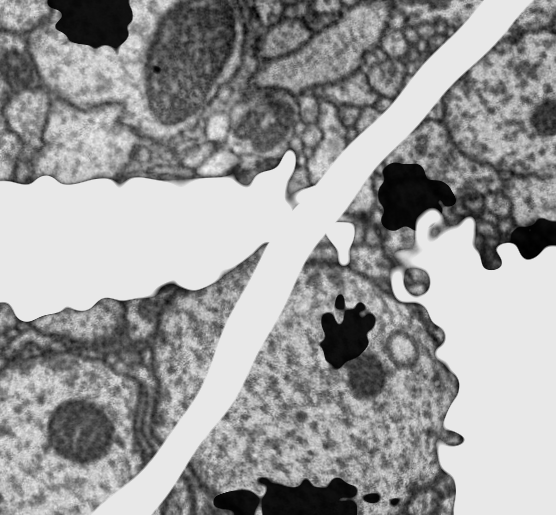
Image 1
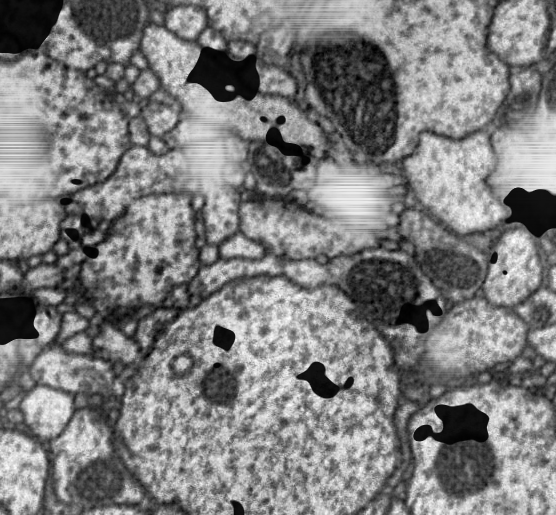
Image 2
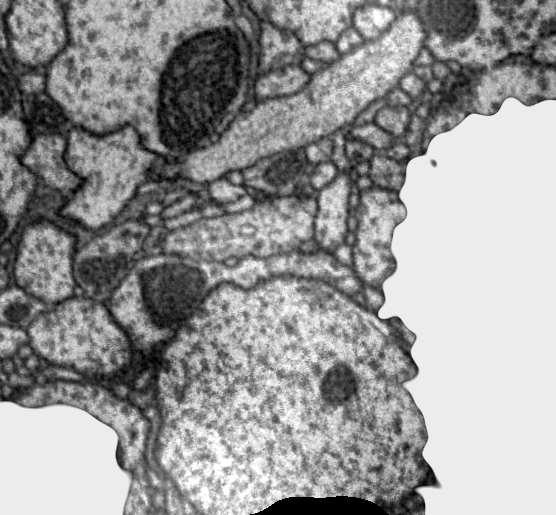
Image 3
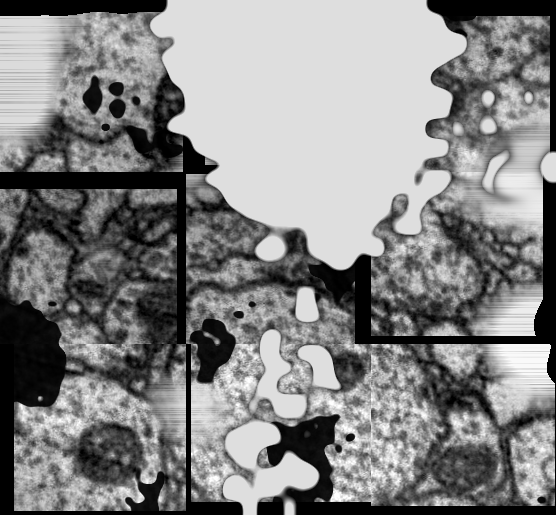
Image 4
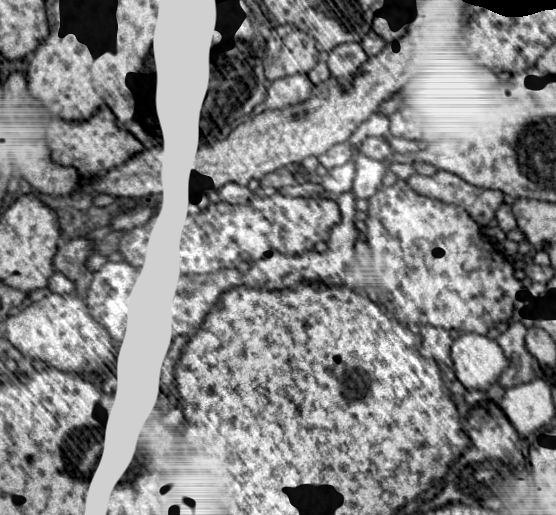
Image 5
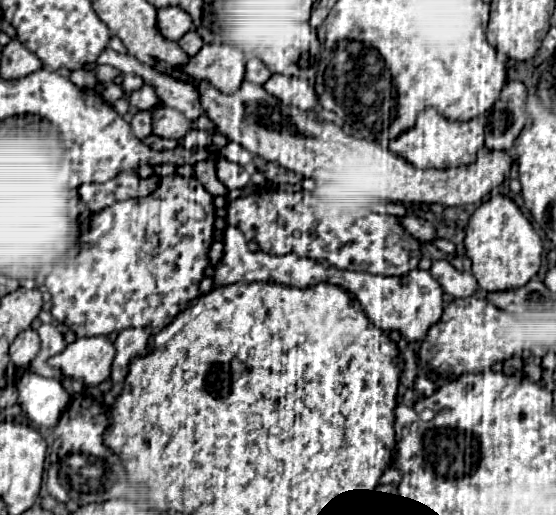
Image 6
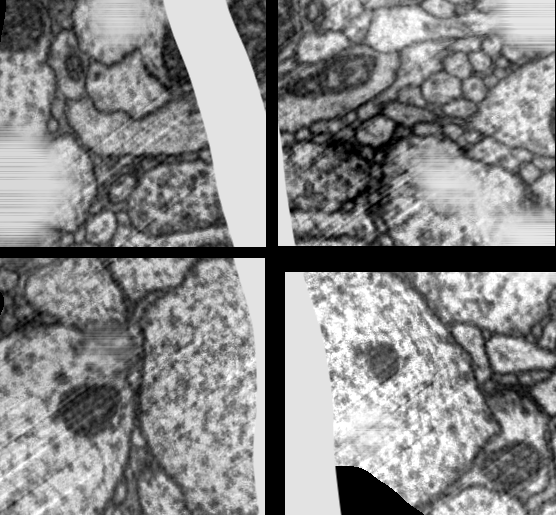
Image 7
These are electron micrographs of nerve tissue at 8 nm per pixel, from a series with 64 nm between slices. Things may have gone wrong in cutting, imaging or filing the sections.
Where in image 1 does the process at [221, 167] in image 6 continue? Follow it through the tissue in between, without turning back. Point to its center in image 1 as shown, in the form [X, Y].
[313, 135]

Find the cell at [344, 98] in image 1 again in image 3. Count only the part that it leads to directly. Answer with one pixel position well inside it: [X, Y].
[369, 133]

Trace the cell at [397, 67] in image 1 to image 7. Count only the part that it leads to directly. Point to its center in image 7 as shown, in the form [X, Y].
[442, 88]

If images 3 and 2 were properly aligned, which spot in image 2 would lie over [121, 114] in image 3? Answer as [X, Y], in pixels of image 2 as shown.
[434, 114]

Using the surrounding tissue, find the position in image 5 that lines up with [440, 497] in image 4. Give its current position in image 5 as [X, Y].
[461, 510]

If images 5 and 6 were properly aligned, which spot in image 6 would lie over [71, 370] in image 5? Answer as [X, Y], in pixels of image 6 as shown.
[466, 373]

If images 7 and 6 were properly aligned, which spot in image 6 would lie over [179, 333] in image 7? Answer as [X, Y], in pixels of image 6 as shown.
[362, 367]

